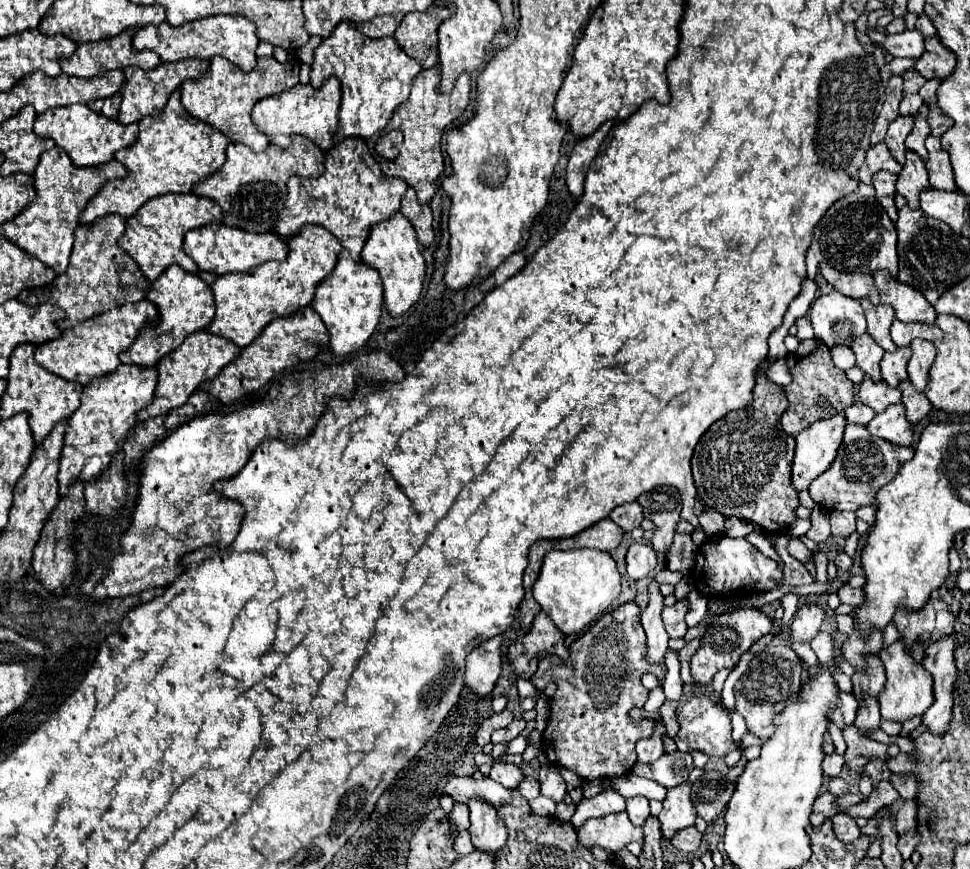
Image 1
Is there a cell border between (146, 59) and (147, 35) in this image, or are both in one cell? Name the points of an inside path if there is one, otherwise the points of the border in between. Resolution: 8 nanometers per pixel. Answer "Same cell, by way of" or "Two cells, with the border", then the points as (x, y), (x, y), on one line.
Two cells, with the border (137, 29), (132, 38), (132, 46), (139, 51), (152, 50), (163, 61)

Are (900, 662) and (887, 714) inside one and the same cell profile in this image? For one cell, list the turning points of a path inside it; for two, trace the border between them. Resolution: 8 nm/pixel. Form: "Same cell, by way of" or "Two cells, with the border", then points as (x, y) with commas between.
Same cell, by way of (905, 675)

